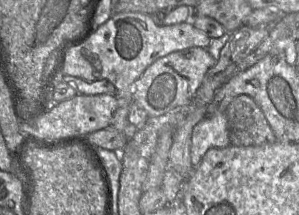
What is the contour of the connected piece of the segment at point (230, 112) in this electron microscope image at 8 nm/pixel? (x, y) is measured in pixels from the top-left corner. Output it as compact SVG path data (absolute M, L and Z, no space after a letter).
M249 95L237 96L227 107L226 115L231 145L259 146L277 141L263 111Z

